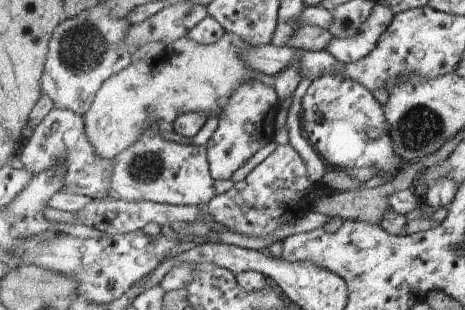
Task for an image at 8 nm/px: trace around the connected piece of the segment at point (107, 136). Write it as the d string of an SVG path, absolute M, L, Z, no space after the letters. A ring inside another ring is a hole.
M231 32L211 45L197 43L187 35L153 59L135 59L104 83L94 105L84 116L86 131L96 152L113 159L135 145L153 127L172 142L206 146L218 130L231 96L242 85L259 80L275 87L277 76L257 71L243 59L243 51L253 48L245 38ZM189 111L204 111L208 117L194 136L185 137L177 133L173 125Z

